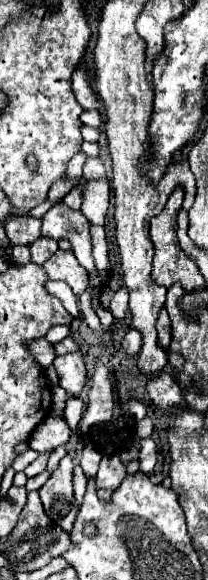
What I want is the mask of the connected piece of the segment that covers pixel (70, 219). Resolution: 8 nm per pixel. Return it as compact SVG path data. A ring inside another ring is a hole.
M62 201L57 202L41 218L42 236L51 237L55 240L66 238L74 248L74 254L78 262L90 272L96 272L94 260L92 260L92 244L90 236L90 222L82 212L68 208ZM82 256L82 258L80 258Z

